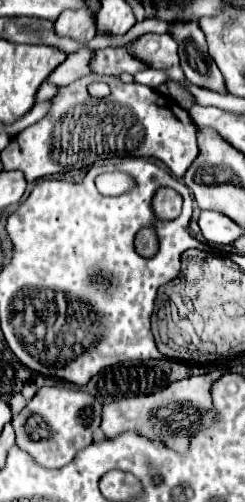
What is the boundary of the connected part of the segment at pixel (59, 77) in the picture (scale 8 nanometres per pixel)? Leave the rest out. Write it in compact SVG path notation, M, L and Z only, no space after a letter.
M81 49L77 53L69 53L67 59L47 77L47 81L51 85L57 85L57 87L63 87L63 85L69 85L85 75L89 75L89 59L91 59L93 51L89 49Z

